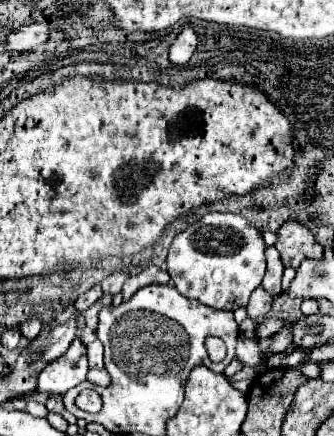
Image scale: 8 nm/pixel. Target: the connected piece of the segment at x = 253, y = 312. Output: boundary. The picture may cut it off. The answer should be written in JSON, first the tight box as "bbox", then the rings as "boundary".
{"bbox":[247,287,273,321],"boundary":[[[257,287],[247,303],[247,317],[253,319],[253,321],[259,321],[263,319],[269,309],[271,309],[271,303],[273,303],[273,297],[263,289],[263,287]]]}

